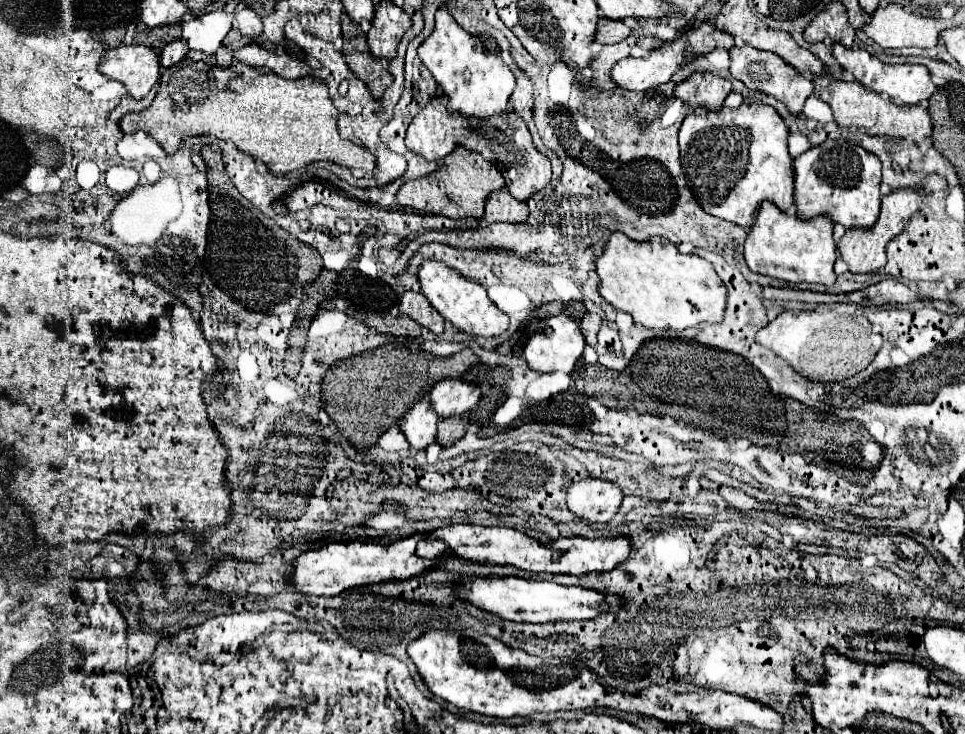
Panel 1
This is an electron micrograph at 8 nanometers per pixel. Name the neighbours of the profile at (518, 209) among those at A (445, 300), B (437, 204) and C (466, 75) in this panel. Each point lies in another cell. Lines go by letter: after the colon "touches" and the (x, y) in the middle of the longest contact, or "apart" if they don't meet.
A: apart
B: touches (486, 200)
C: apart

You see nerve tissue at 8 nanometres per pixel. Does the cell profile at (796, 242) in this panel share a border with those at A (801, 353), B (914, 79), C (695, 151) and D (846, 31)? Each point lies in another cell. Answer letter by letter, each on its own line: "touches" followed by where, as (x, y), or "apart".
A: apart
B: apart
C: touches (759, 209)
D: apart

